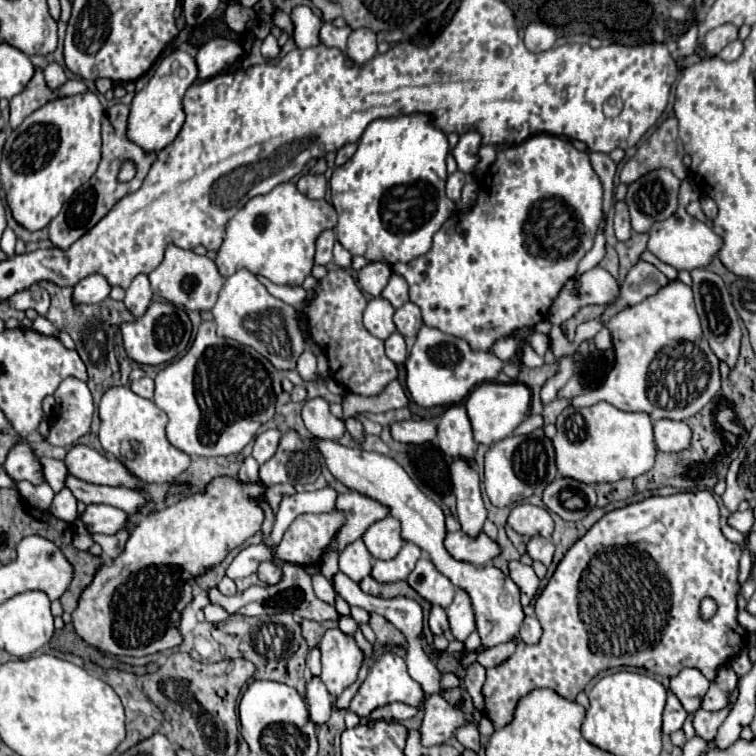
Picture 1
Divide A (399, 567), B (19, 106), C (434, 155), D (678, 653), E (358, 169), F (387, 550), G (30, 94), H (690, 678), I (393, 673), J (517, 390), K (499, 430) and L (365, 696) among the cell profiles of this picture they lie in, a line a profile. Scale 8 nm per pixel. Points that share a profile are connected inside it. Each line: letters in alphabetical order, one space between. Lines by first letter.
A
B G
C E
D
F
H
I L
J K

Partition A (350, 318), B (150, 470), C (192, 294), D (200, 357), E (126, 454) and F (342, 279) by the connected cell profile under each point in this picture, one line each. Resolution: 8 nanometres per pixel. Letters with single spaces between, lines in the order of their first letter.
A F
B E
C
D

